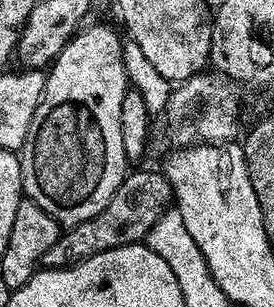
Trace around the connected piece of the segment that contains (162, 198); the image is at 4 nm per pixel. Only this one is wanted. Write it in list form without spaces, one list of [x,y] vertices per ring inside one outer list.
[[[144,169],[138,170],[137,173],[129,172],[118,191],[114,191],[110,203],[106,203],[106,207],[102,207],[102,211],[98,211],[94,219],[86,219],[86,223],[78,223],[61,232],[58,243],[54,243],[50,251],[46,251],[42,262],[43,268],[68,269],[102,251],[143,242],[154,223],[162,219],[162,215],[173,201],[172,188],[163,172],[147,173]]]

